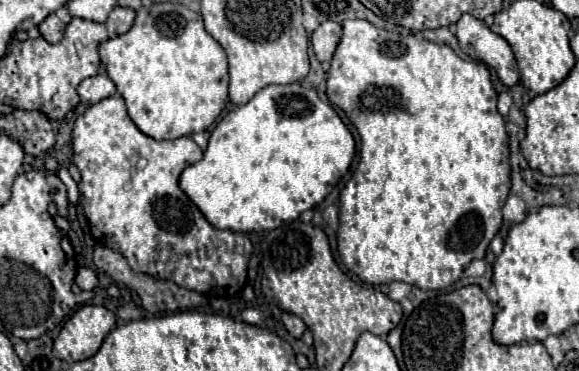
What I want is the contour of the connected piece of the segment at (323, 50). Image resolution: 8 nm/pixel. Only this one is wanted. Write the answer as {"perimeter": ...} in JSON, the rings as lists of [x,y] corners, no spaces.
{"perimeter":[[[325,21],[317,27],[317,31],[311,37],[311,45],[313,45],[315,57],[319,61],[331,61],[333,59],[335,49],[341,41],[341,33],[343,33],[343,27],[335,21]]]}

